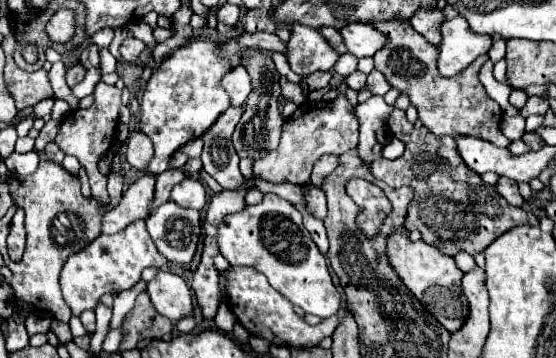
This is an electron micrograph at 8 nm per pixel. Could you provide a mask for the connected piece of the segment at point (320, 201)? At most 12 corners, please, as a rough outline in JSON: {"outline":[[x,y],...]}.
{"outline":[[310,182],[308,192],[310,214],[326,218],[326,196]]}

